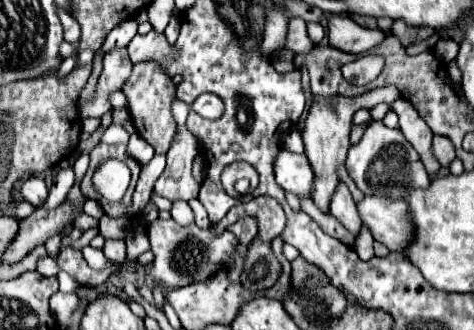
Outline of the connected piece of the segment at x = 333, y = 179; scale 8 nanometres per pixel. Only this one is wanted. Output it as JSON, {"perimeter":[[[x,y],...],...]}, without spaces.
{"perimeter":[[[381,87],[381,89],[373,89],[369,93],[363,93],[355,99],[313,99],[313,105],[309,109],[309,115],[305,119],[305,129],[303,129],[303,143],[305,143],[305,155],[313,167],[315,173],[315,181],[313,181],[313,203],[321,209],[321,211],[329,211],[329,203],[333,197],[333,191],[337,189],[339,179],[339,165],[345,163],[347,159],[347,151],[351,147],[349,143],[349,129],[351,129],[351,121],[357,109],[363,107],[375,107],[379,103],[393,103],[401,97],[401,93],[397,93],[397,87]]]}

